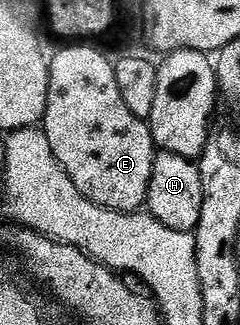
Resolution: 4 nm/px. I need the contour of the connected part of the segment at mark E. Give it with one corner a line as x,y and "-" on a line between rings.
69,43
66,49
61,49
57,54
52,54
49,62
49,90
47,91
47,111
45,112
45,120
43,128
47,135
47,143
51,143
51,151
55,151
55,159
63,167
63,171
67,171
67,175
71,179
71,183
75,183
75,187
79,187
79,191
93,205
98,205
104,209
110,209
116,213
135,213
145,205
147,199
147,191
151,183
151,171
153,164
158,155
158,150
153,144
153,136
149,130
148,120
144,117
136,117
127,103
123,103
123,95
119,95
119,86
115,84
115,71
113,70
114,62
108,61
103,54
97,49
92,49
92,44
81,43
85,45
73,45
77,43

